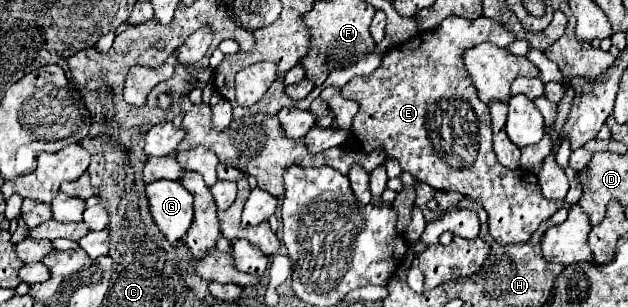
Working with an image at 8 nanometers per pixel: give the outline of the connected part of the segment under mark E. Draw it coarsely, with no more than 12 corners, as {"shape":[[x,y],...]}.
{"shape":[[451,16],[341,96],[355,138],[527,242],[565,200],[499,164],[465,48],[515,40]]}

